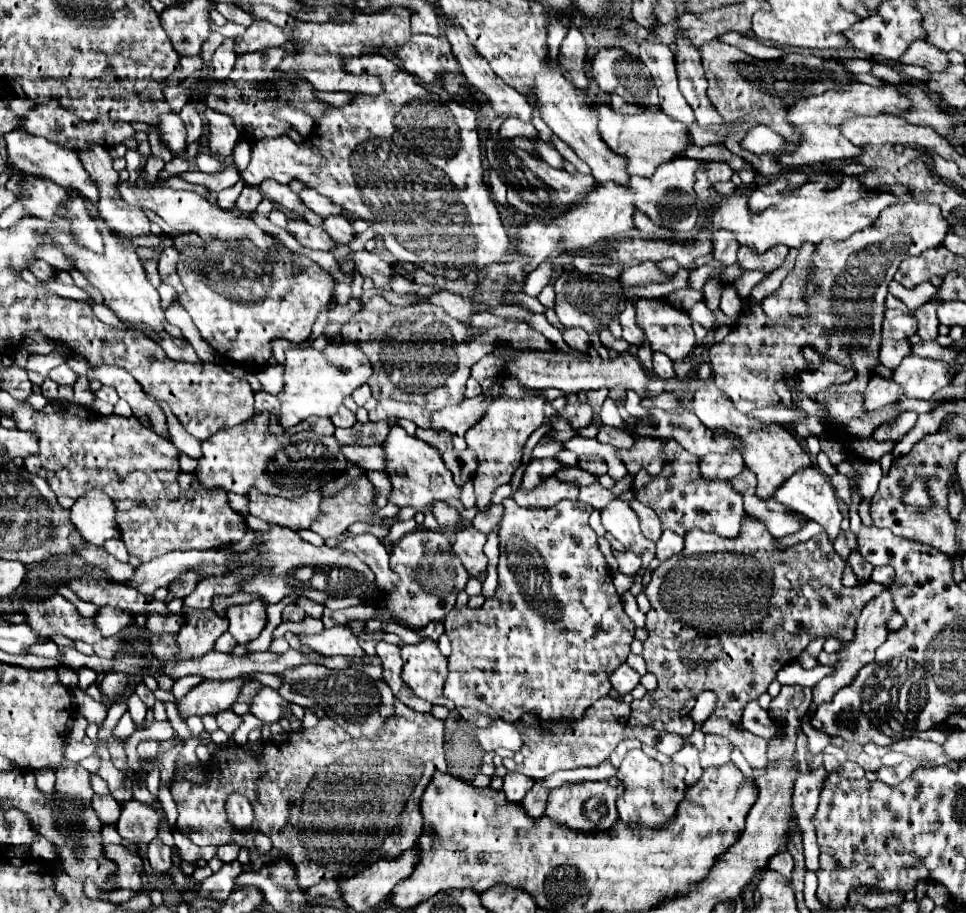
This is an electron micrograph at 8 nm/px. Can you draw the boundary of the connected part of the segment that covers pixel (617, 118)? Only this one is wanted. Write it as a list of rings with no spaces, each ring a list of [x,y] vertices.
[[[596,104],[596,106],[600,112],[600,120],[598,120],[600,136],[614,152],[624,154],[628,158],[628,172],[630,174],[652,176],[652,172],[660,164],[674,160],[692,144],[686,128],[678,120],[670,118],[664,112],[640,112],[636,116],[620,116],[620,114],[614,114],[608,108],[608,104]]]

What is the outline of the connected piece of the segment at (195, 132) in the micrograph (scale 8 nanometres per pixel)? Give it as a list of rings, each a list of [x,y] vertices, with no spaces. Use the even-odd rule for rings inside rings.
[[[192,98],[192,100],[188,100],[186,106],[180,110],[180,116],[182,116],[182,120],[184,120],[184,124],[186,124],[186,130],[188,130],[188,144],[194,142],[194,140],[198,140],[198,138],[202,136],[202,128],[204,128],[204,122],[202,122],[202,116],[200,116],[196,104],[198,104],[198,102]]]

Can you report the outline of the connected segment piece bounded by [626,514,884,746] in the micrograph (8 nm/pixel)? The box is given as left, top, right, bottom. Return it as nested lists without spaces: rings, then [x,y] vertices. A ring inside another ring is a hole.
[[[746,514],[742,518],[740,534],[736,538],[726,538],[724,544],[726,550],[722,554],[702,552],[702,540],[696,538],[694,554],[706,554],[706,558],[710,560],[700,560],[694,556],[696,566],[692,564],[692,560],[674,560],[672,564],[660,566],[658,570],[652,572],[652,580],[644,588],[644,594],[648,596],[652,608],[646,614],[648,638],[644,640],[642,658],[646,660],[648,672],[656,676],[658,684],[654,692],[648,692],[642,700],[632,702],[632,712],[626,718],[626,724],[646,724],[658,731],[687,737],[693,732],[695,723],[689,714],[682,715],[682,706],[688,700],[696,698],[702,690],[714,690],[718,694],[718,706],[716,712],[702,724],[702,732],[724,736],[732,744],[736,742],[738,746],[740,736],[736,734],[736,728],[724,728],[724,726],[740,722],[744,706],[748,702],[758,700],[758,696],[766,692],[768,684],[776,678],[778,670],[784,668],[786,664],[792,664],[792,660],[812,640],[838,638],[840,644],[850,644],[856,630],[856,620],[864,604],[884,590],[882,584],[876,584],[872,580],[868,582],[858,580],[854,588],[846,588],[842,584],[846,562],[836,554],[826,532],[810,538],[808,544],[802,542],[782,550],[774,546],[778,544],[778,538],[770,536],[764,522]],[[698,562],[712,562],[714,568],[702,568],[702,564],[698,568]]]

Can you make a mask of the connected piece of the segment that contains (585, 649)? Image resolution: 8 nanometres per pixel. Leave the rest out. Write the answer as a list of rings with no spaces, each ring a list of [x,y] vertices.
[[[512,498],[502,500],[502,518],[498,520],[498,538],[500,538],[500,562],[498,562],[498,588],[496,594],[492,598],[486,598],[482,608],[454,608],[448,612],[446,620],[444,620],[444,628],[446,634],[452,640],[452,654],[448,656],[448,668],[450,674],[446,678],[446,686],[444,686],[444,696],[450,698],[456,704],[456,710],[460,712],[460,716],[470,722],[476,724],[480,728],[486,728],[488,724],[492,724],[492,720],[502,718],[506,722],[518,722],[518,714],[534,714],[544,730],[548,734],[570,734],[572,730],[572,722],[580,720],[580,716],[584,716],[586,708],[592,706],[596,700],[610,696],[612,692],[612,684],[608,680],[608,676],[626,662],[628,654],[630,654],[630,642],[634,638],[634,624],[628,618],[628,614],[624,612],[624,606],[620,602],[620,596],[616,594],[616,588],[612,584],[612,576],[606,572],[606,562],[604,556],[598,550],[598,538],[594,534],[594,530],[588,526],[588,516],[592,514],[592,506],[578,502],[578,500],[560,500],[556,506],[548,508],[548,510],[528,510],[528,508],[520,508]]]

